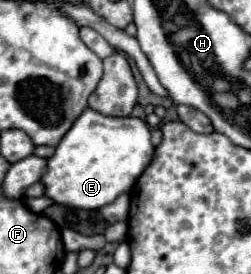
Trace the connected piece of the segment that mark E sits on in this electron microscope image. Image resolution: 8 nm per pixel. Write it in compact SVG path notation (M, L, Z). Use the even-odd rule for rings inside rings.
M84 109L72 129L60 139L52 157L46 159L46 173L40 177L44 195L56 205L76 209L102 209L118 195L128 193L154 157L150 129L136 117L108 117Z

